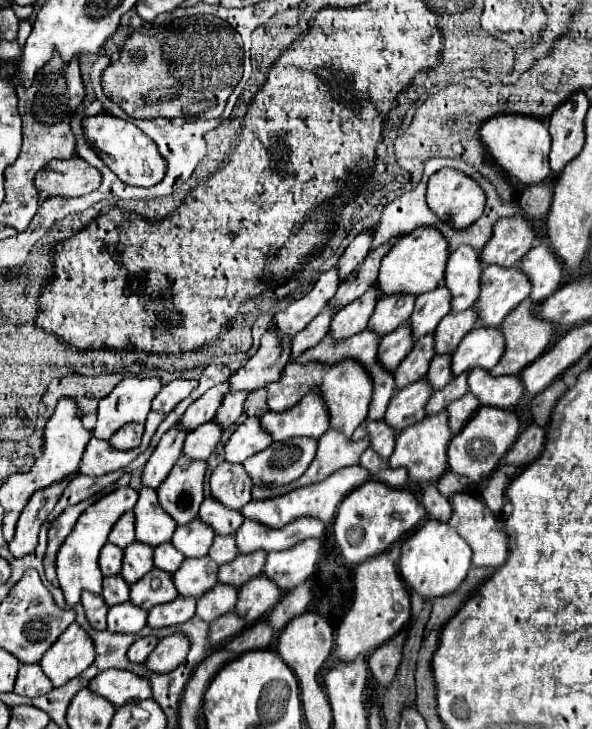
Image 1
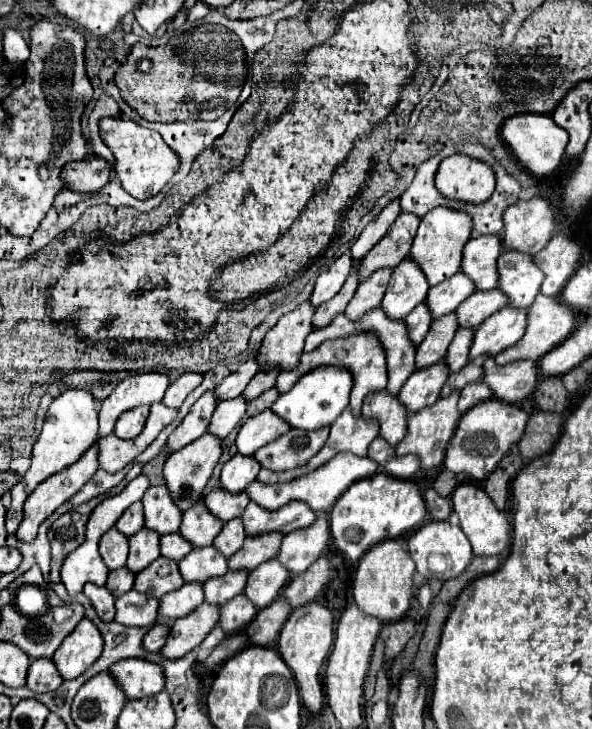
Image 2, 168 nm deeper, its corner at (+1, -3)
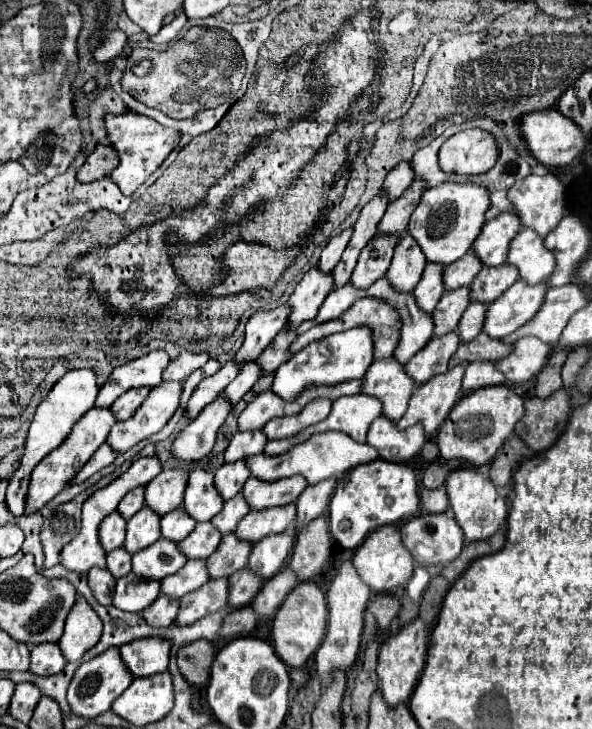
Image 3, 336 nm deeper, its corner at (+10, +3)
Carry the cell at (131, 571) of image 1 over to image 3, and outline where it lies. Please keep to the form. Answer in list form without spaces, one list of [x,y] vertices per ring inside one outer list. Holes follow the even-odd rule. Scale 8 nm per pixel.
[[[144,506],[140,512],[134,514],[132,520],[128,520],[128,530],[126,530],[126,542],[124,548],[134,554],[146,546],[150,546],[152,542],[156,542],[160,538],[160,516]]]

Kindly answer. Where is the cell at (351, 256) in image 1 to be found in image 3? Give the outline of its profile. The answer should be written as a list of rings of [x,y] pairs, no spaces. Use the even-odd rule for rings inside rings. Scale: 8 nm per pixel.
[[[400,162],[396,168],[392,168],[386,174],[382,190],[388,194],[390,200],[396,200],[396,196],[400,196],[412,184],[412,180],[414,180],[412,164],[410,162]]]

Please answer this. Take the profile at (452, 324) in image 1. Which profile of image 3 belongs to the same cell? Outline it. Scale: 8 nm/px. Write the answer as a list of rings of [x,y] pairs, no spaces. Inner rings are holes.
[[[512,264],[502,266],[484,266],[474,282],[470,284],[472,290],[472,302],[494,302],[504,294],[516,280],[520,278],[518,268]]]

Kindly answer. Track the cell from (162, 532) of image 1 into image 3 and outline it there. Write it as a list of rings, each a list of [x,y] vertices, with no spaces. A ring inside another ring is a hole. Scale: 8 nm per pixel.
[[[162,470],[152,482],[146,484],[146,506],[156,510],[160,516],[172,512],[182,504],[186,484],[188,484],[188,472]]]

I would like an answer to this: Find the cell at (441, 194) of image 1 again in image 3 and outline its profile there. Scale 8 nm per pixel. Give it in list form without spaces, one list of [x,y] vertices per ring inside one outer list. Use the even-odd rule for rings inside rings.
[[[480,128],[464,130],[450,136],[440,148],[440,166],[456,174],[488,172],[498,160],[500,148],[496,138]]]

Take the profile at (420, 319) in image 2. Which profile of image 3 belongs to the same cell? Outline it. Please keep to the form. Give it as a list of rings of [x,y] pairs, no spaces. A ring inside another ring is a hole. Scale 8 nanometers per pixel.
[[[428,262],[426,268],[424,268],[424,274],[422,274],[422,280],[418,282],[416,290],[414,290],[414,296],[418,300],[418,306],[424,310],[424,312],[432,312],[438,304],[438,300],[442,298],[444,294],[444,282],[442,282],[442,270],[444,270],[444,264],[438,264],[438,262]]]

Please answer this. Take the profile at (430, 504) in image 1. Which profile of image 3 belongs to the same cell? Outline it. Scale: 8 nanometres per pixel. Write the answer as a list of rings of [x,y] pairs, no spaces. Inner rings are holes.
[[[440,486],[440,488],[434,488],[434,490],[428,490],[424,488],[420,492],[420,500],[422,500],[422,508],[430,514],[436,514],[436,512],[444,512],[448,508],[448,494],[446,494],[446,488]]]

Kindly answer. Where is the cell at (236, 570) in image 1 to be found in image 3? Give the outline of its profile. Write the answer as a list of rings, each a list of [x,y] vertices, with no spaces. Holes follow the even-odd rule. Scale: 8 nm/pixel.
[[[296,504],[292,506],[274,506],[272,510],[258,510],[250,512],[248,516],[242,518],[242,522],[236,528],[236,536],[248,540],[248,542],[258,542],[260,538],[276,532],[286,532],[292,528],[296,518]]]

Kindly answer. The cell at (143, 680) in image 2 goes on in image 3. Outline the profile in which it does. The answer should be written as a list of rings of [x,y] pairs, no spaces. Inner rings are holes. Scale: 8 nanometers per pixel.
[[[140,638],[120,648],[130,672],[138,676],[152,676],[168,670],[172,642],[164,638]]]

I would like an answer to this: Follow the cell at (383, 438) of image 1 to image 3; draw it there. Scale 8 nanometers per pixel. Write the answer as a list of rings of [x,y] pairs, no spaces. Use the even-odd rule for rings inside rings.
[[[394,356],[376,360],[368,368],[364,376],[364,394],[372,394],[382,402],[382,412],[392,418],[400,420],[406,412],[406,404],[412,396],[414,380],[406,374],[404,364],[400,364]]]

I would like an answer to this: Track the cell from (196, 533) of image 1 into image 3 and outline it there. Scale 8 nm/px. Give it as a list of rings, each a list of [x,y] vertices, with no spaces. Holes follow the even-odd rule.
[[[194,470],[188,480],[184,510],[196,522],[208,522],[222,510],[222,504],[224,500],[214,486],[214,474],[206,470]]]

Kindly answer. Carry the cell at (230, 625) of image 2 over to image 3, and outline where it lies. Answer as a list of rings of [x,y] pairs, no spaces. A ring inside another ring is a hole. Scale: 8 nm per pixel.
[[[248,566],[230,576],[230,608],[242,608],[254,600],[258,590],[262,588],[262,578],[252,572]]]

